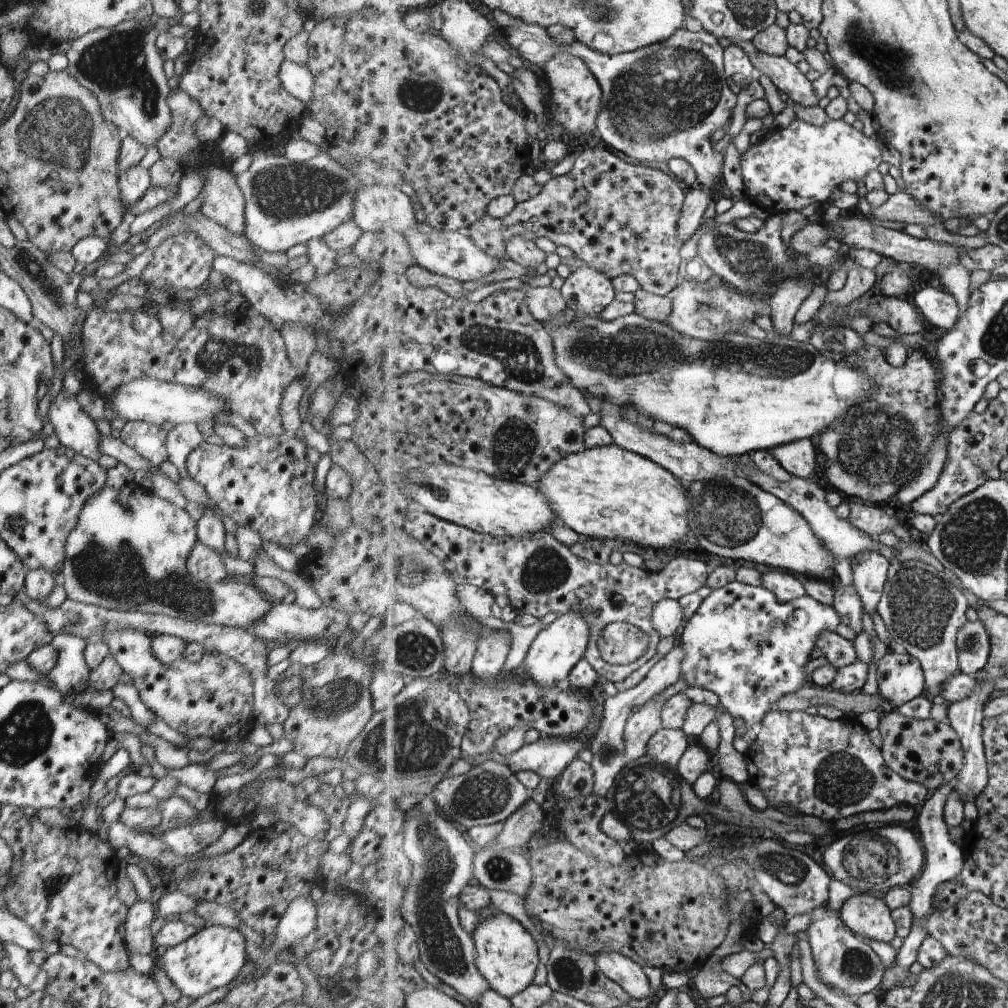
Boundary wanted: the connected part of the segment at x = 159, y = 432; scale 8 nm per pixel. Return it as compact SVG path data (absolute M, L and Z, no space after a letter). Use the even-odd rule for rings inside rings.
M127 421L118 438L146 458L152 468L157 468L158 464L166 460L166 434L160 426L143 421Z

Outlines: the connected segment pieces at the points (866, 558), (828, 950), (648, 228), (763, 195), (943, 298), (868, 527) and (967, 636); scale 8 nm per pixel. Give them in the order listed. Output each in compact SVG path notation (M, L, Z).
M867 552L852 566L852 584L857 588L864 610L871 616L878 613L878 605L887 583L890 557L887 552Z
M827 905L817 906L808 915L811 916L811 922L809 922L807 934L813 948L819 980L831 986L833 990L843 992L853 998L865 996L869 992L875 993L884 983L886 974L885 964L879 958L879 954L869 944L866 944L865 940L853 934L855 932L843 922L839 911L829 910Z
M591 148L583 150L583 152L577 155L575 166L573 166L573 170L569 174L553 177L544 184L540 194L523 203L517 203L515 209L508 216L499 220L499 226L501 226L499 240L509 240L511 236L523 236L523 238L533 241L535 238L546 237L554 242L556 247L568 247L587 265L592 265L597 270L601 270L601 272L607 274L612 280L620 275L629 274L639 280L639 284L641 284L642 289L645 291L655 295L666 296L666 294L669 294L681 282L679 266L681 266L681 262L684 260L684 258L681 258L681 248L684 248L685 243L679 240L679 218L681 218L681 208L683 208L683 204L685 203L686 194L687 191L681 188L681 184L677 182L676 178L665 174L663 170L653 170L653 168L648 168L646 165L642 166L641 164L635 166L631 162L621 160L619 156L615 156L607 148Z
M795 117L792 123L787 126L787 128L783 128L783 130L778 128L772 129L771 131L766 132L762 138L763 141L761 143L756 146L751 145L740 156L740 163L742 166L742 179L744 180L746 197L748 197L751 202L757 204L759 207L762 207L769 214L778 213L779 215L784 215L788 211L801 211L803 208L806 208L811 204L826 204L829 201L831 192L833 192L835 188L839 189L839 186L841 186L843 182L846 180L855 180L857 182L859 182L859 180L865 181L867 174L879 168L879 166L881 166L881 162L883 162L883 158L881 158L881 148L879 148L879 139L873 139L873 137L867 138L863 132L855 130L853 126L849 126L845 120L841 119L831 119L824 126L815 126L813 124L809 124L809 122L805 122L805 120L799 120Z
M919 287L913 302L931 326L951 331L960 318L960 309L955 296L937 288Z
M851 501L851 516L848 520L873 537L892 532L899 525L890 508L853 501Z
M978 619L967 622L957 634L957 648L961 673L975 676L975 672L984 670L991 654L991 636L985 624Z

